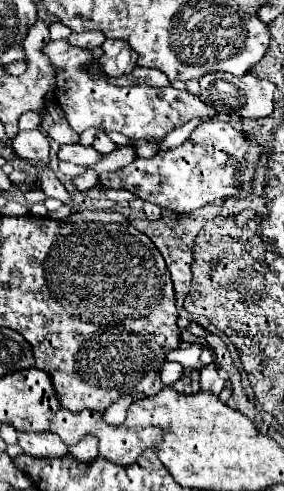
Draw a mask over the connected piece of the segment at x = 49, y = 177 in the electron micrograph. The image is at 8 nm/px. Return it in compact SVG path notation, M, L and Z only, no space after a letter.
M37 172L39 180L41 180L41 188L47 196L61 200L63 204L69 204L69 192L65 190L65 186L61 184L61 180L55 176L55 172Z

